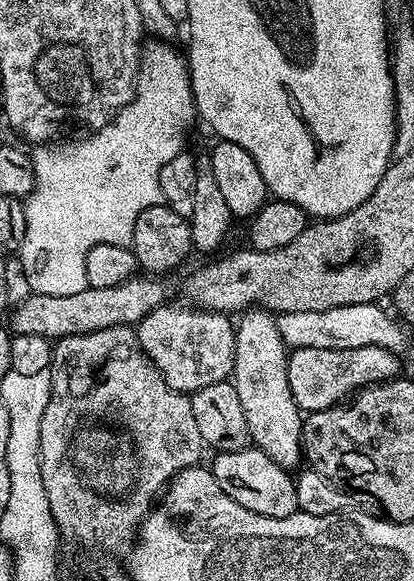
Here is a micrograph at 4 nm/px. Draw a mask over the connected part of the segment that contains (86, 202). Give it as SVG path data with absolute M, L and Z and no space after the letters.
M149 41L141 48L141 67L137 70L137 94L132 101L122 109L107 124L106 127L96 128L86 139L77 139L74 143L50 142L48 145L41 145L36 148L37 152L32 152L33 161L33 192L24 200L25 220L27 221L27 233L23 237L23 245L19 252L21 258L21 271L25 274L25 283L28 290L34 295L46 295L47 297L68 297L71 293L83 293L83 289L89 286L87 281L87 253L95 245L106 243L107 245L119 245L129 247L133 242L135 233L135 221L139 221L139 213L143 209L151 209L162 202L161 190L159 189L159 171L171 157L182 154L185 143L185 130L195 123L195 108L193 105L193 87L189 83L189 69L187 59L173 48L174 44L169 41Z

